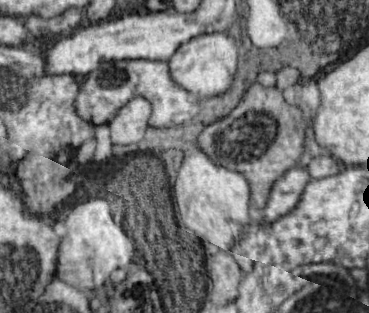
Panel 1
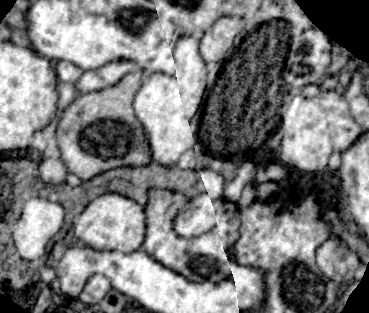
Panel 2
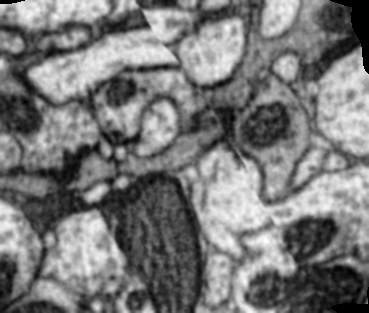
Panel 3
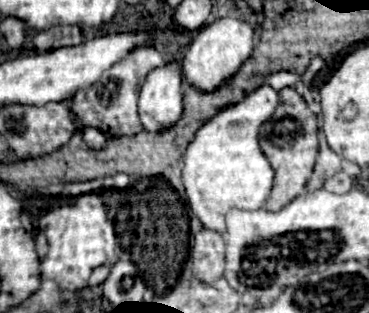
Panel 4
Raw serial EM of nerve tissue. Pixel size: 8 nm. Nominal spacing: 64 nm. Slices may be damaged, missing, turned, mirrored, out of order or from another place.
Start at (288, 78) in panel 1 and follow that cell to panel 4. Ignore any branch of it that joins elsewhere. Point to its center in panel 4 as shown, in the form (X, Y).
(282, 80)

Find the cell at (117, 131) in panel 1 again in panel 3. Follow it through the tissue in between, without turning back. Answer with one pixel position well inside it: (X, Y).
(160, 129)

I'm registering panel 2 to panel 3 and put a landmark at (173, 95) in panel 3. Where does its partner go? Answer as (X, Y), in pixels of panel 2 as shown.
(164, 236)

